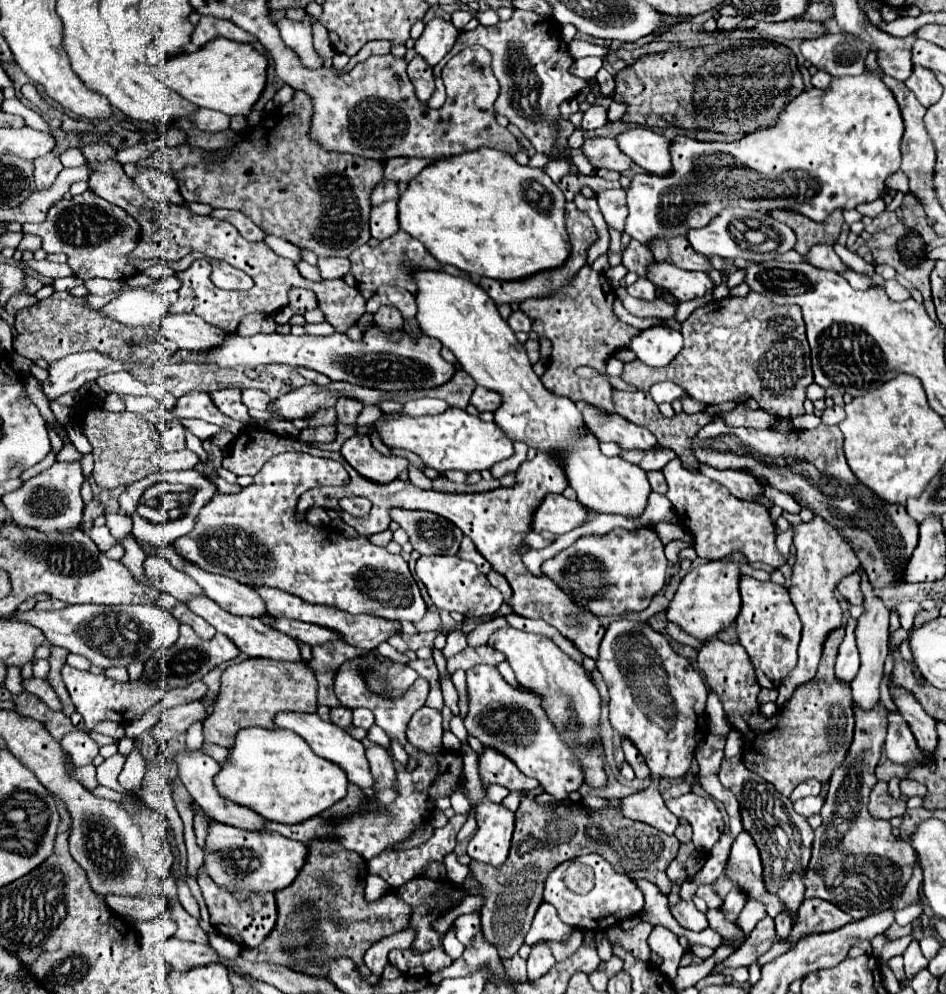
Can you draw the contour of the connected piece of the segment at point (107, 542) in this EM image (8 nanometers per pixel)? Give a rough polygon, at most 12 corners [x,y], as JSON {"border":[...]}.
{"border":[[92,527],[90,539],[96,547],[106,553],[118,541],[110,529]]}

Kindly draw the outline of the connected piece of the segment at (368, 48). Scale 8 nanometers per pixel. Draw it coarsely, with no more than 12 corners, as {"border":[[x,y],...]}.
{"border":[[388,41],[366,43],[356,57],[344,67],[348,73],[360,61],[366,61],[372,55],[388,55]]}

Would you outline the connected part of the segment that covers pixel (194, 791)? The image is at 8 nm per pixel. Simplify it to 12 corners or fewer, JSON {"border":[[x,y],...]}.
{"border":[[176,751],[178,779],[212,819],[264,829],[264,817],[224,799],[220,763],[204,751]]}

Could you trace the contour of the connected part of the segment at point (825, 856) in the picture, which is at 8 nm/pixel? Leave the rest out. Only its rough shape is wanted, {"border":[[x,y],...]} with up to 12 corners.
{"border":[[886,707],[832,771],[804,899],[884,911],[916,851],[868,811]]}

